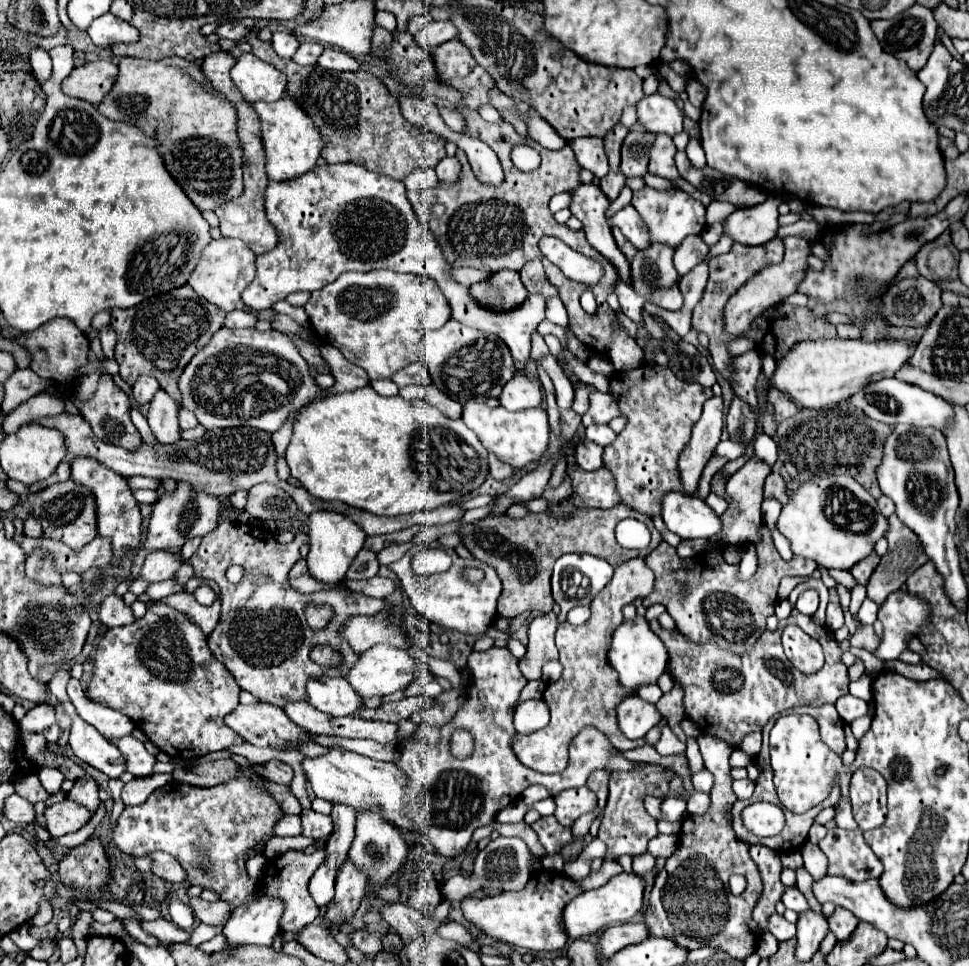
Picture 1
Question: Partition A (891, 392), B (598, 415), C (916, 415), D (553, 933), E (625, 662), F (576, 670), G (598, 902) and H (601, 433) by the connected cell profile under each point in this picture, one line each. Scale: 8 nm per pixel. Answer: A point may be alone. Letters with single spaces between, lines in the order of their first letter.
A C
B
D
E
F
G
H

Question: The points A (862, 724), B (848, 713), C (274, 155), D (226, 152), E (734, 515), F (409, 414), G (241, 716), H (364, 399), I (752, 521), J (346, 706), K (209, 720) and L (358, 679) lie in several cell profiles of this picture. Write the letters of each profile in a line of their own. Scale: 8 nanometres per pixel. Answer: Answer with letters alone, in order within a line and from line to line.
A
B
C
D
E I
F H
G
J
K
L

